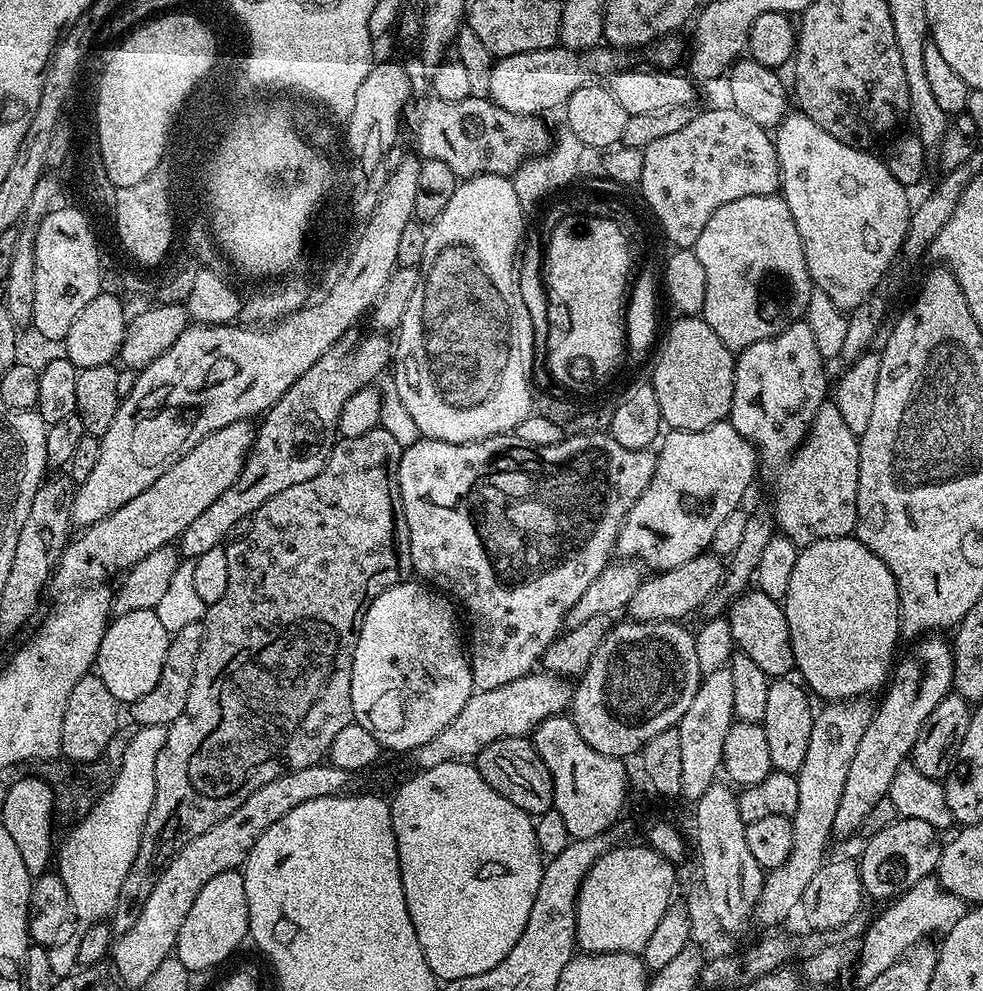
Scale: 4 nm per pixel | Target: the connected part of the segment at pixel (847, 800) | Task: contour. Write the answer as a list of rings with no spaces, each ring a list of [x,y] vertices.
[[[940,638],[917,639],[913,643],[917,644],[895,661],[894,675],[883,693],[885,696],[881,698],[880,705],[875,705],[866,734],[862,734],[862,742],[858,742],[858,751],[850,762],[846,786],[842,789],[838,810],[834,813],[833,837],[855,837],[859,833],[866,814],[870,814],[870,810],[874,810],[874,806],[887,797],[894,774],[898,774],[898,770],[911,757],[918,730],[922,730],[922,722],[926,722],[930,710],[934,710],[934,706],[953,691],[952,646],[947,639],[936,639]]]

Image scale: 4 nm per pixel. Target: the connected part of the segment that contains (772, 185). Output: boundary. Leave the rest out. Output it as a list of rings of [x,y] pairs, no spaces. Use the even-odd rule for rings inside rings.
[[[731,106],[712,108],[709,112],[697,111],[693,121],[682,130],[658,138],[644,149],[638,191],[644,195],[649,210],[656,215],[665,238],[676,244],[672,246],[677,249],[692,248],[698,242],[698,234],[702,234],[702,226],[706,226],[710,214],[726,206],[726,202],[751,196],[774,196],[781,191],[776,141],[769,129],[758,126],[758,122],[750,122],[746,114],[738,114],[738,110]]]

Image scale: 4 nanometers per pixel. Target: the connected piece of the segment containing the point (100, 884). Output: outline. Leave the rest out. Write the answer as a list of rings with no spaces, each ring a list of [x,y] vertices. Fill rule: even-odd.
[[[146,726],[145,728],[137,727],[134,738],[130,742],[130,746],[126,746],[126,754],[122,758],[122,766],[114,778],[114,782],[110,786],[110,790],[106,790],[106,794],[102,794],[100,801],[92,807],[90,814],[86,814],[86,818],[84,820],[79,821],[79,823],[69,831],[73,832],[65,838],[64,845],[62,845],[61,848],[59,845],[58,864],[60,860],[60,867],[58,867],[58,873],[62,882],[65,883],[66,890],[69,892],[69,901],[72,904],[72,910],[94,924],[97,922],[107,921],[109,917],[111,917],[114,906],[118,902],[118,890],[122,890],[122,881],[126,878],[126,874],[134,862],[134,854],[138,854],[138,842],[142,838],[142,830],[146,826],[146,818],[150,814],[152,803],[154,802],[154,762],[158,762],[158,750],[162,750],[162,746],[166,746],[167,733],[168,726]]]

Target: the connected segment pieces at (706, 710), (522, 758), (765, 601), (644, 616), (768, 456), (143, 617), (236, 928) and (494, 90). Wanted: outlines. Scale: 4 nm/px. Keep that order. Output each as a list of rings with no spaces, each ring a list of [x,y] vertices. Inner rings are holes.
[[[725,666],[703,673],[698,694],[694,694],[694,702],[690,702],[678,725],[682,738],[680,792],[688,802],[695,802],[717,779],[724,763],[722,742],[726,742],[726,734],[733,723],[734,682],[730,679],[730,670]]]
[[[503,736],[498,742],[490,742],[490,746],[474,757],[474,763],[482,778],[486,778],[486,782],[490,782],[490,786],[494,786],[502,798],[514,802],[514,806],[529,816],[535,818],[553,808],[554,786],[550,770],[546,770],[546,762],[542,762],[528,736]]]
[[[745,590],[728,605],[726,619],[733,645],[744,652],[770,678],[784,678],[795,669],[794,650],[790,646],[790,626],[786,626],[783,603],[755,590]]]
[[[705,554],[698,558],[690,558],[690,562],[682,562],[682,566],[674,566],[665,572],[657,571],[649,575],[634,590],[626,609],[627,615],[633,620],[675,620],[683,621],[692,611],[703,607],[712,591],[719,588],[724,579],[725,565],[721,557]]]
[[[797,322],[777,336],[754,342],[736,356],[730,423],[734,430],[752,441],[763,467],[765,464],[768,468],[780,468],[776,472],[776,489],[772,492],[770,508],[774,513],[775,527],[797,542],[851,536],[856,531],[860,441],[846,426],[836,406],[832,402],[824,404],[824,399],[827,401],[830,396],[830,380],[828,384],[824,364],[825,357],[818,354],[814,334],[810,334],[806,322]]]
[[[155,608],[130,610],[130,614],[116,616],[104,631],[102,646],[96,655],[95,675],[106,682],[106,690],[114,694],[121,705],[131,706],[142,694],[154,690],[162,675],[162,662],[166,662],[169,632],[162,626]]]
[[[236,870],[223,872],[210,878],[210,882],[202,886],[202,894],[194,898],[194,906],[190,906],[190,914],[186,914],[182,930],[178,930],[174,956],[182,962],[182,966],[188,968],[189,973],[204,972],[207,968],[222,963],[248,935],[244,877]]]
[[[553,46],[542,50],[530,50],[513,56],[502,56],[493,63],[487,73],[488,89],[486,92],[498,106],[516,114],[525,116],[545,114],[544,112],[550,111],[551,108],[557,107],[556,109],[559,109],[567,104],[570,94],[574,94],[574,90],[578,90],[582,85],[595,81],[597,78],[607,78],[612,73],[620,71],[621,68],[629,67],[628,56],[627,51],[611,46],[587,48],[584,52],[576,52],[572,48],[563,46]]]

